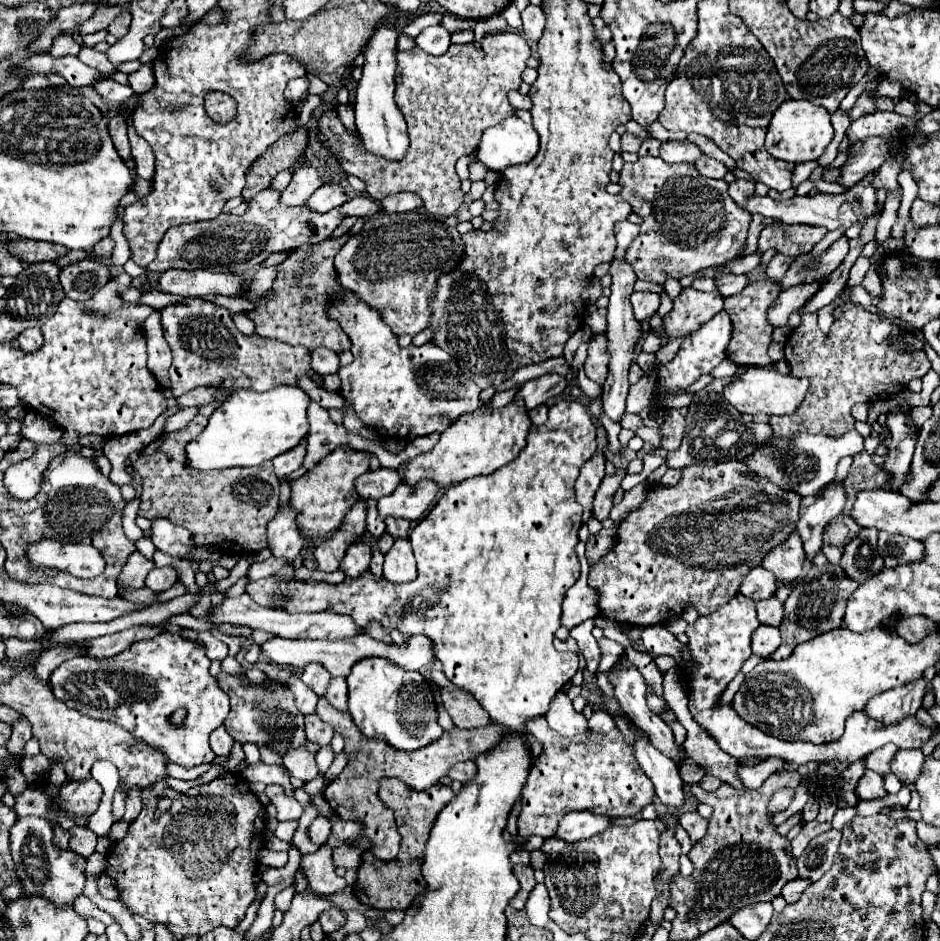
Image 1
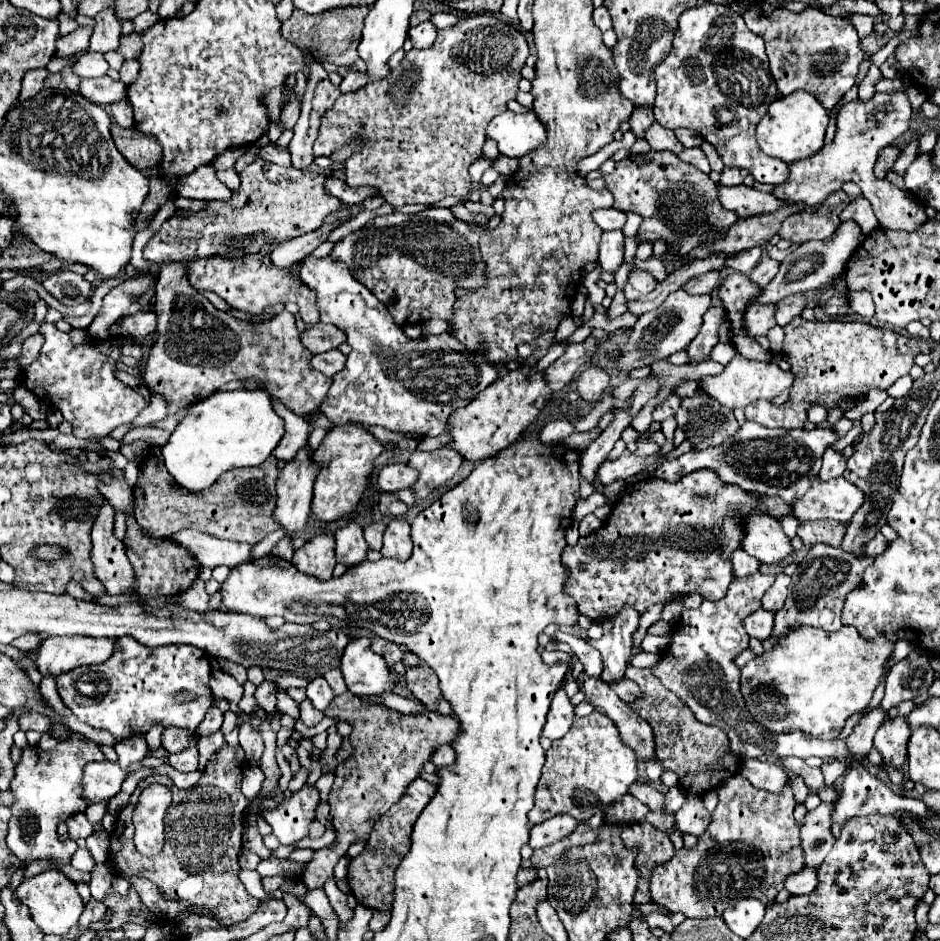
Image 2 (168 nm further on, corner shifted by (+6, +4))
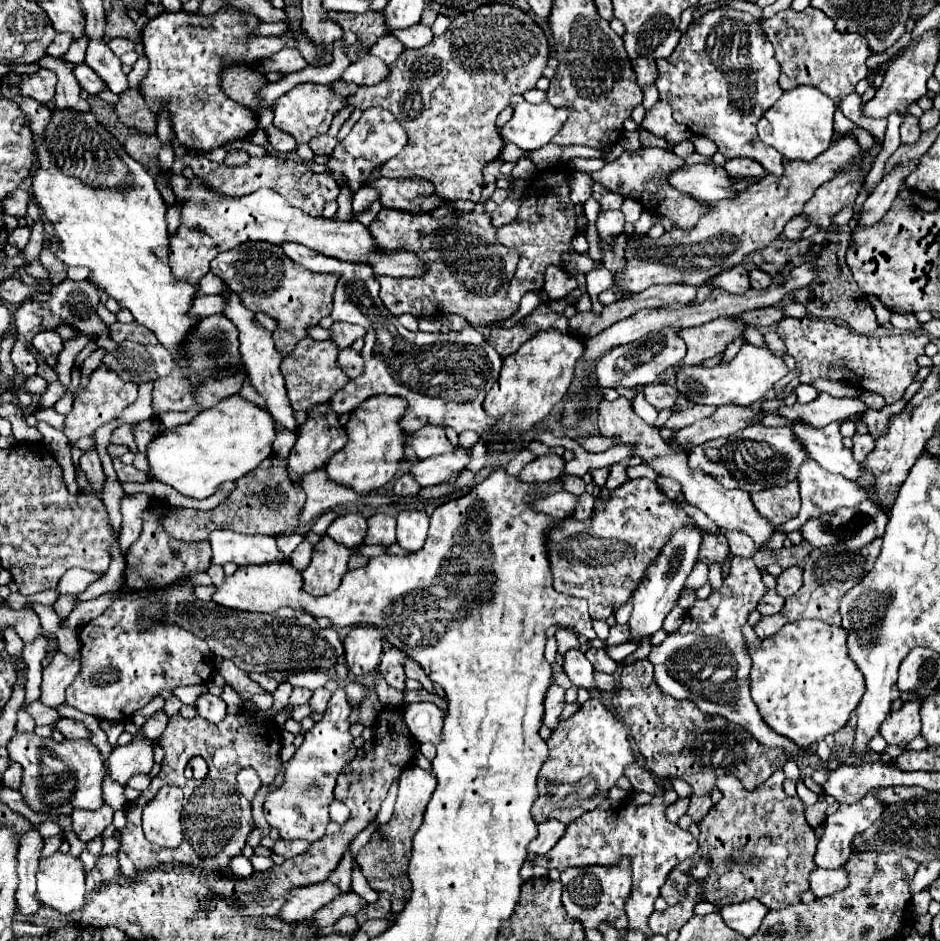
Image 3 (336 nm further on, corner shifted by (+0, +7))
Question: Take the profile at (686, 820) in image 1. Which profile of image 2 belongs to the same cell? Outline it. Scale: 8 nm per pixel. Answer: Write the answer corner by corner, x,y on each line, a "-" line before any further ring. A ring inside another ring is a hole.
628,666
626,678
634,680
640,686
642,696
628,706
636,714
640,714
654,730
654,760
660,762
664,770
672,770
678,776
678,784
686,792
686,802
674,816
676,828
684,834
702,834
702,830
706,830
708,826
708,810
702,804
702,796
708,790
714,790
722,780
734,776
742,760
730,750
730,740
724,730
698,722
688,706
684,706
678,696
670,694
670,690
666,690
662,682
658,682
658,678
650,674
648,668

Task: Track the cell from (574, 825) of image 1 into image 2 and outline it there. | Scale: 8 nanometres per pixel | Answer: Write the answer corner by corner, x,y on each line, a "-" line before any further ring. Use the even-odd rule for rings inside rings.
558,814
542,824
536,824
532,826
532,834
530,834
530,848
532,850
538,850
538,848
544,848
544,846
550,846
566,836
570,836
574,830
576,830
576,824
578,820
570,818
568,814

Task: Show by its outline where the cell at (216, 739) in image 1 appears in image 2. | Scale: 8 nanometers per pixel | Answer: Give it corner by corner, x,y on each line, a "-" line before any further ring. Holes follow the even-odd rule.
212,706
212,708
206,712
204,720
198,724
198,736
210,736
212,732
220,730
220,726
222,726
222,720
224,720
224,716
222,716
222,710
218,710
216,706

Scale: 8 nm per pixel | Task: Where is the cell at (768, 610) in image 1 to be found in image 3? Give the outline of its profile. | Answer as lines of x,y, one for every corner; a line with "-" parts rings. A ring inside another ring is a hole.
788,567
780,575
776,575
776,591
780,597
788,599
802,587
802,569

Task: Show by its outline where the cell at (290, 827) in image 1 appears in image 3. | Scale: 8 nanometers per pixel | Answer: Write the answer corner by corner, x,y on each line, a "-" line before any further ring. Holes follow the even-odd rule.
338,687
324,711
324,719
304,733
304,743
298,747
294,757
286,763
284,783
266,795
264,817
266,821
280,831
282,839
306,839
310,843
324,837
326,825
330,823
328,805
334,799
332,791
336,785
338,773
354,759
356,747
352,745
352,735
348,733
350,723
350,705
346,701
344,689

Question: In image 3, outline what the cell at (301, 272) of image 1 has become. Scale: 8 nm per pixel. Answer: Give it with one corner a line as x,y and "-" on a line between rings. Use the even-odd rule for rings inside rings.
332,323
330,327
330,339
336,341
340,349
350,347
358,337
364,337
364,327
354,323

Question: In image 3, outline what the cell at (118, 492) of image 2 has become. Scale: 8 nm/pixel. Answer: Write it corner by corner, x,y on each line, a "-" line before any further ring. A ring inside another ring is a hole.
132,493
124,495
120,501
120,513
124,517
122,521
122,535
120,535
120,549
126,555
128,547
138,539
142,529
142,513
148,509
150,497
146,493

